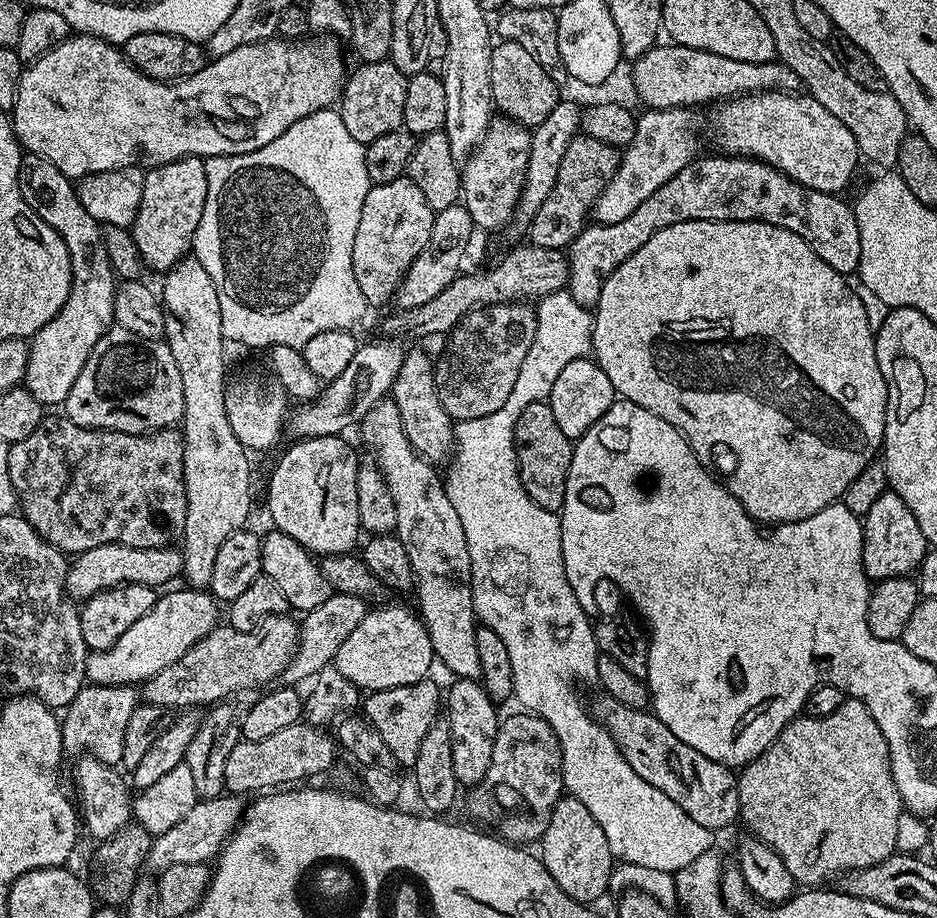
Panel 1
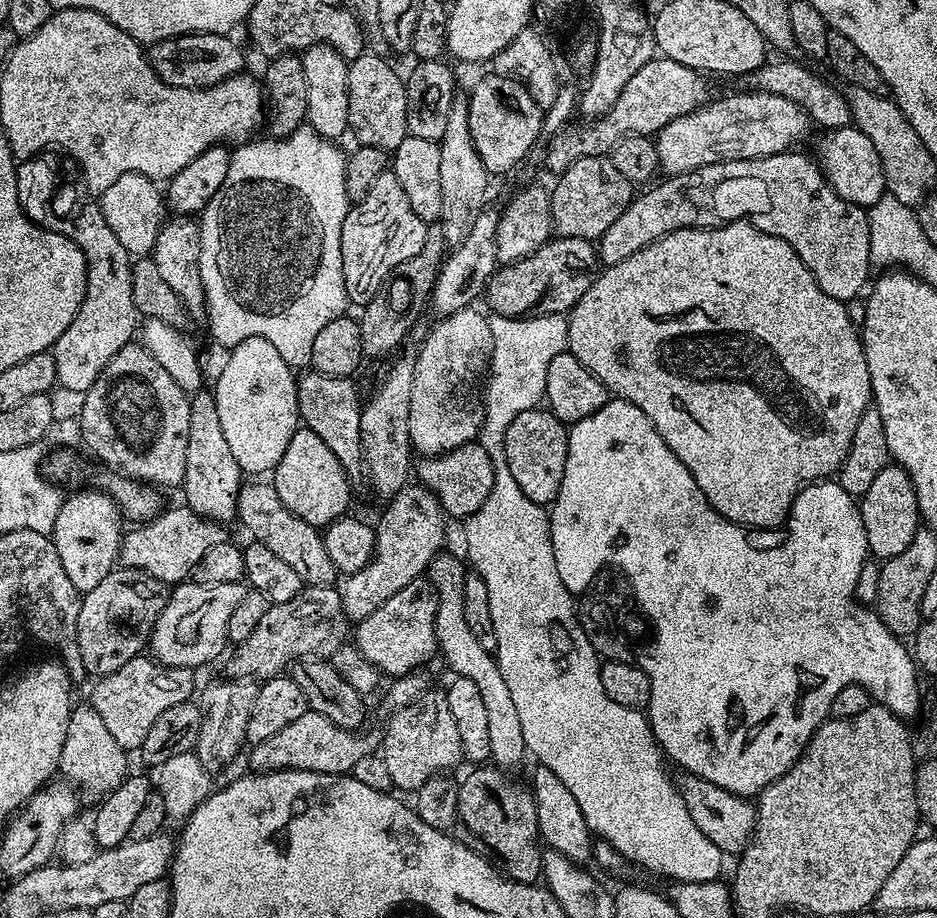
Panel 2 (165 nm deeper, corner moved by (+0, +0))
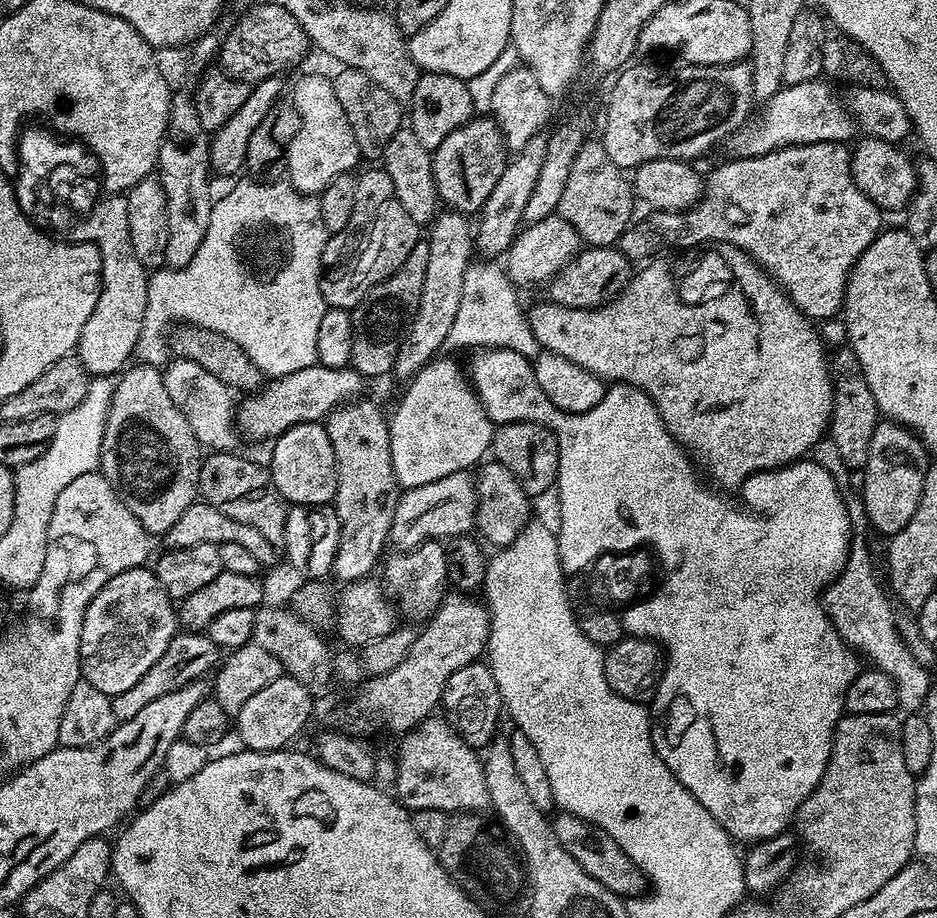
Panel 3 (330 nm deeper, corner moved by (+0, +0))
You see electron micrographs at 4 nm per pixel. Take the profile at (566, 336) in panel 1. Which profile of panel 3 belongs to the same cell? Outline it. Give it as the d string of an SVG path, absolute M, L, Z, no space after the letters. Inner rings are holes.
M473 262L469 264L462 282L462 302L458 302L458 315L454 317L454 326L450 330L448 340L454 342L459 336L472 336L476 346L480 348L505 348L518 354L532 358L541 351L540 343L534 338L534 330L530 330L530 322L526 315L525 305L520 305L516 297L517 285L508 279L505 269L496 262Z

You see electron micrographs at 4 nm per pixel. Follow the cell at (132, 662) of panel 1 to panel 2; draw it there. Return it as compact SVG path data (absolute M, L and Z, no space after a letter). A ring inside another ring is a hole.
M185 582L175 585L168 593L168 601L158 614L158 622L152 631L150 641L150 652L159 663L166 666L182 666L193 670L200 670L203 664L208 664L211 660L216 660L220 655L225 655L229 647L228 627L230 626L230 617L232 611L242 602L246 591L243 583L239 584L197 584L195 582Z

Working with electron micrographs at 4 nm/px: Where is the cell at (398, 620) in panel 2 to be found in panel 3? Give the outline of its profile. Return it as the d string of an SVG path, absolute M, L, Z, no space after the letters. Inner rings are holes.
M427 540L416 548L393 551L393 556L390 557L391 555L389 555L383 561L383 583L398 609L399 615L403 619L404 616L408 619L405 621L416 622L412 620L420 620L419 622L426 622L440 609L440 604L446 595L446 589L449 587L444 549L445 545L441 541Z

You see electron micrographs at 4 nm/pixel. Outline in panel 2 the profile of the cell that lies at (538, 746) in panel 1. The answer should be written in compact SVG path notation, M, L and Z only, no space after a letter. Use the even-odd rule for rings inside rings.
M476 766L471 769L473 772L465 778L460 780L458 784L458 806L457 806L457 821L458 828L464 831L462 835L463 843L468 847L473 848L475 844L484 844L484 848L492 848L492 852L496 852L496 856L500 856L500 860L508 860L508 868L512 868L512 872L507 879L516 881L517 884L534 884L541 879L542 876L542 841L540 839L540 827L538 826L538 814L536 813L536 803L532 797L531 791L527 787L524 788L516 780L511 780L509 773L505 769L497 768L495 766Z

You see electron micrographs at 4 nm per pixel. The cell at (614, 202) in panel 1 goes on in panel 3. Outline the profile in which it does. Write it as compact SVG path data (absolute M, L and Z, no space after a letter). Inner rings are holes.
M827 79L798 82L782 86L778 94L763 101L760 116L753 115L726 141L726 148L736 158L765 156L780 148L793 148L795 144L827 144L848 142L858 129L849 114L845 101L832 93L833 85ZM756 116L756 117L755 117Z

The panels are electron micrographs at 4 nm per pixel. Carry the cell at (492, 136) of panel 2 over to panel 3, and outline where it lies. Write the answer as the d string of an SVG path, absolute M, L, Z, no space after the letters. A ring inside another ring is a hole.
M480 114L468 120L432 152L434 182L441 205L465 214L479 213L486 198L490 198L490 190L494 190L498 178L502 178L502 170L509 159L509 149L504 147L504 134L494 119Z

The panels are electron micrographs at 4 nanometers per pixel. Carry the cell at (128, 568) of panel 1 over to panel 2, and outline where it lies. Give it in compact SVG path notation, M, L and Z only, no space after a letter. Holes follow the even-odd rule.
M165 507L153 520L129 527L132 529L129 532L127 529L120 538L119 563L125 568L142 570L161 580L165 586L175 586L191 577L194 566L198 566L206 550L230 539L230 533L221 521L206 518L193 508L179 507Z

